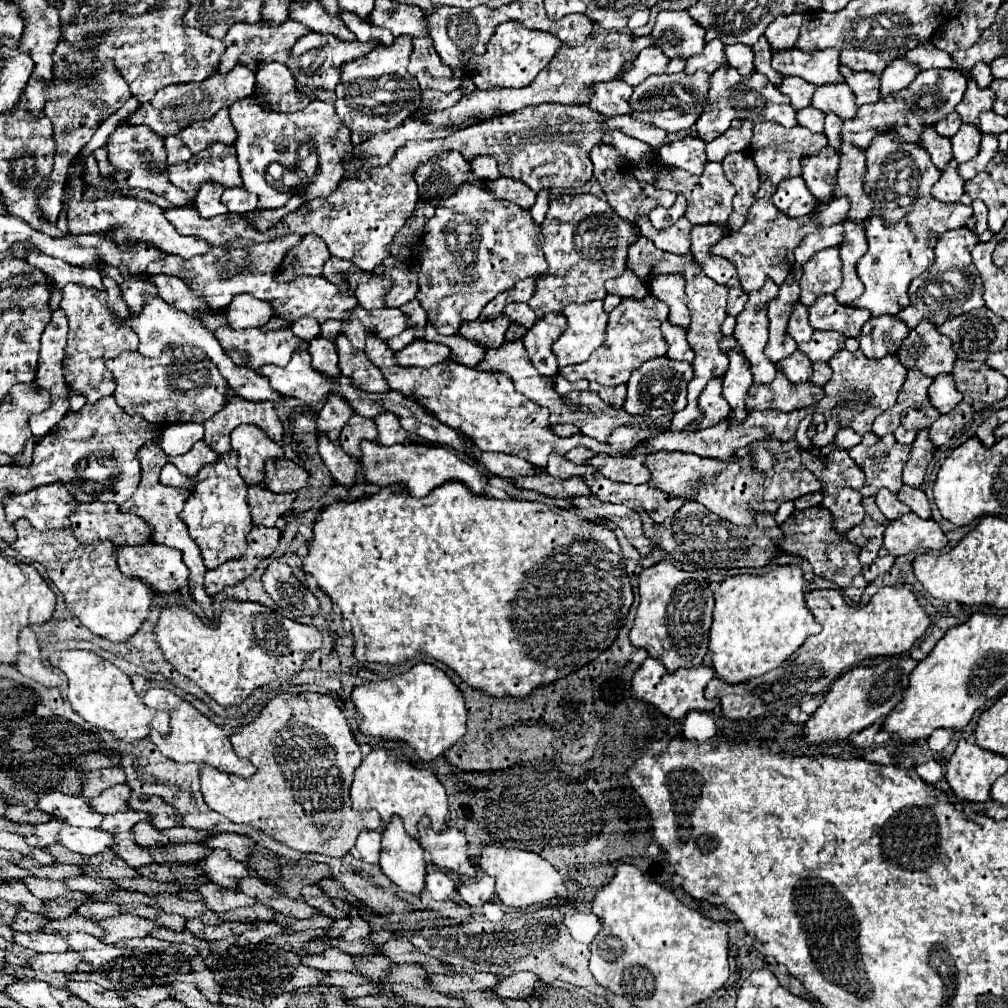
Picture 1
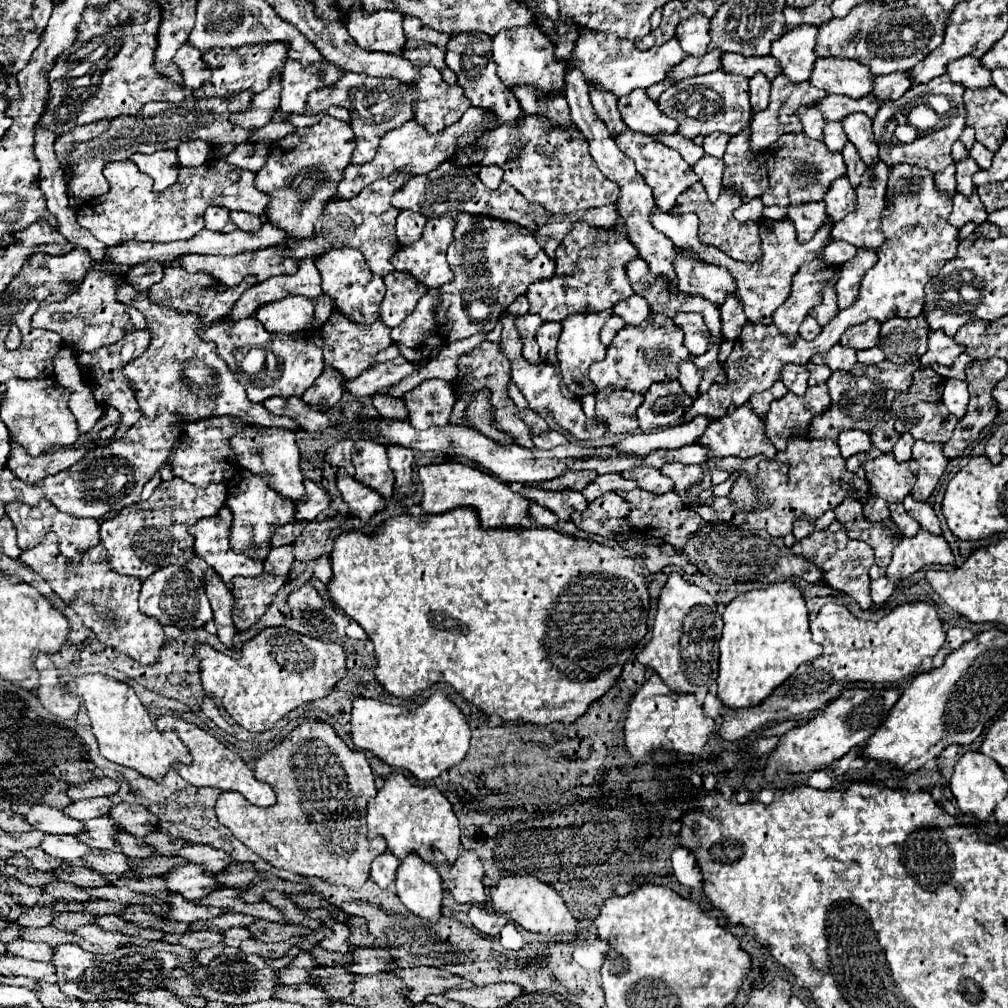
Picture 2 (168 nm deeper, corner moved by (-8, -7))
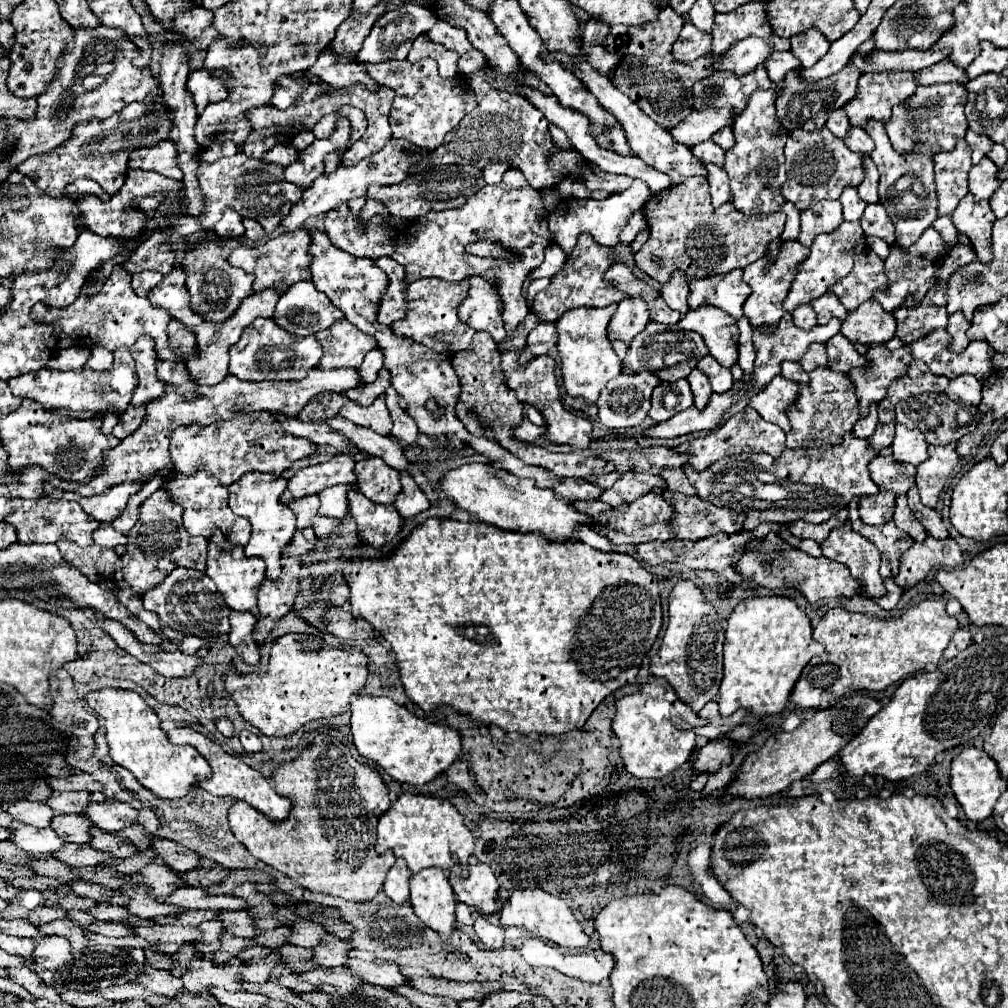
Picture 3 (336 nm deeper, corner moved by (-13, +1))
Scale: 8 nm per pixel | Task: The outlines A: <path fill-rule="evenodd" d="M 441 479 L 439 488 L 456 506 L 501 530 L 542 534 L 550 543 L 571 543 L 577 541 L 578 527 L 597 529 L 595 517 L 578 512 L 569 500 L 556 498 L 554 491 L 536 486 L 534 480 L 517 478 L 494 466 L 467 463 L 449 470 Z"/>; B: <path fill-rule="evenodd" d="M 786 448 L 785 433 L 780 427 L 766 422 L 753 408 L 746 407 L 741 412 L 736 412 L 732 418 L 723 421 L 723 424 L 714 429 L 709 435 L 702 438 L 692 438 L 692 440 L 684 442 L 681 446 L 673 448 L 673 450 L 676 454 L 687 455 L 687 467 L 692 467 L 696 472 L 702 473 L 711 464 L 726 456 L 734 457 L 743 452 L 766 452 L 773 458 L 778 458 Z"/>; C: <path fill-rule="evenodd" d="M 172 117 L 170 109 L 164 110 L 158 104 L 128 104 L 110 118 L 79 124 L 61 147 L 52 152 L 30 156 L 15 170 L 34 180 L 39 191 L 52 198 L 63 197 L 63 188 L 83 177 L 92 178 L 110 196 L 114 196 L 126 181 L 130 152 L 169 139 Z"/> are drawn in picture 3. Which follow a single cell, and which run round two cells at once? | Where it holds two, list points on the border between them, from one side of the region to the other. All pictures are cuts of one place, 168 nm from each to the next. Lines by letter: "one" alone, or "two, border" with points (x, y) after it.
A: one
B: one
C: one

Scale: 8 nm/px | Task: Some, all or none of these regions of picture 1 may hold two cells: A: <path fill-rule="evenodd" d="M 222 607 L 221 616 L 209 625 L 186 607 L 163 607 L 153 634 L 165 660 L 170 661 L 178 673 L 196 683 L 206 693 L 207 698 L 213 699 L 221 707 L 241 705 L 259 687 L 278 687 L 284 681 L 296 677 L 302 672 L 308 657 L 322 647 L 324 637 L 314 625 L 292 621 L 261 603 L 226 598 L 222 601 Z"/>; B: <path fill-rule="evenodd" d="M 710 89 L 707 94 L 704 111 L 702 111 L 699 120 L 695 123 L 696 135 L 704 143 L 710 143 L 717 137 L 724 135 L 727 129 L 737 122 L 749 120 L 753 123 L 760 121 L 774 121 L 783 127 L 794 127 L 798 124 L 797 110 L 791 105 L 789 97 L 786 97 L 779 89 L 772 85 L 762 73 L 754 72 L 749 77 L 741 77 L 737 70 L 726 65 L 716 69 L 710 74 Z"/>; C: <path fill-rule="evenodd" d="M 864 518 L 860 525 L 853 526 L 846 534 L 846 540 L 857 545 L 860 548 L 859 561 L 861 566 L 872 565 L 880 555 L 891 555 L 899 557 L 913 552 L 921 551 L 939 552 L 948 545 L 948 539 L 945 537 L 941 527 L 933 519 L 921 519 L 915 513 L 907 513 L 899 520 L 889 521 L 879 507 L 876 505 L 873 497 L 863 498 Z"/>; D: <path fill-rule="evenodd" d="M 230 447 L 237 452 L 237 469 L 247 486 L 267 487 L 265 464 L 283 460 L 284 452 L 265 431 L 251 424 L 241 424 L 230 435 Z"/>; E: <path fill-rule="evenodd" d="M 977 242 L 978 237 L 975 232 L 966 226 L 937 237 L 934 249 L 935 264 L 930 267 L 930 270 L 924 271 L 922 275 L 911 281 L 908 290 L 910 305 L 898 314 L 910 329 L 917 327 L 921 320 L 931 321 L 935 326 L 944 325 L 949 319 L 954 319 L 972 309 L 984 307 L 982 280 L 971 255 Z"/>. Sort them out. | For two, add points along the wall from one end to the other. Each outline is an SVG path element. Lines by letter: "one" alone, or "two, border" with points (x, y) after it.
A: one
B: one
C: two, border (889, 521), (882, 536), (882, 545), (879, 550), (881, 554)
D: one
E: one

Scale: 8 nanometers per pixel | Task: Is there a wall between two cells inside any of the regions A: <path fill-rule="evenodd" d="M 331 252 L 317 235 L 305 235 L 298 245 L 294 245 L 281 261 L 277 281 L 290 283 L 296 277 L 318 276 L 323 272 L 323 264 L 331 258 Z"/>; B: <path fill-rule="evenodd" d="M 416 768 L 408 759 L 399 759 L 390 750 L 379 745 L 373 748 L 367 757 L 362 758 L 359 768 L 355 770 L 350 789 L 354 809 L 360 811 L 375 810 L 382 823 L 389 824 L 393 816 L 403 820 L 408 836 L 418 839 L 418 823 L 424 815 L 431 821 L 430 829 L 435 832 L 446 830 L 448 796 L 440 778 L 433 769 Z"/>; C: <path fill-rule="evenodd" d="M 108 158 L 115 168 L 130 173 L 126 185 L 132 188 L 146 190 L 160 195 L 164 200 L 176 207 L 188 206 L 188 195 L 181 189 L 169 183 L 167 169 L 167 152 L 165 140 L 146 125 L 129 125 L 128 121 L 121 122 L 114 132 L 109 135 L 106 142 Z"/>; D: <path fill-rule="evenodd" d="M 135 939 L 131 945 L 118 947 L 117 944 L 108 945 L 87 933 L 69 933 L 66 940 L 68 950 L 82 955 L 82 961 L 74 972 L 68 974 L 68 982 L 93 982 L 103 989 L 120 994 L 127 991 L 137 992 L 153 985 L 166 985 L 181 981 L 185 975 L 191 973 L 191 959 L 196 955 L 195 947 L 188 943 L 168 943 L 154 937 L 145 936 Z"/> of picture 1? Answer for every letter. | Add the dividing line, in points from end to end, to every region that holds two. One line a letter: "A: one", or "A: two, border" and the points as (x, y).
A: one
B: one
C: one
D: one

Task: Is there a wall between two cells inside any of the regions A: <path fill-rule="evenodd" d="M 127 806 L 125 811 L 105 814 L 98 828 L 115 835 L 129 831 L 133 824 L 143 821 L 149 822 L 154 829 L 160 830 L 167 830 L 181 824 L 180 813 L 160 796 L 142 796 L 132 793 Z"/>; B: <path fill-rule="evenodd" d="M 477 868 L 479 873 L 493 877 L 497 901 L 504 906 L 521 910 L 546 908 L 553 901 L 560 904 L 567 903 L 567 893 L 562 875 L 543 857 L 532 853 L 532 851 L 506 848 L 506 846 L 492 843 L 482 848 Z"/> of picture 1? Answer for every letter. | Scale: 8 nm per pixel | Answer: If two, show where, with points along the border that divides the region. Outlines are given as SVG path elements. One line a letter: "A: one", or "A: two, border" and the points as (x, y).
A: two, border (127, 808), (141, 810), (149, 818), (148, 821)
B: one

